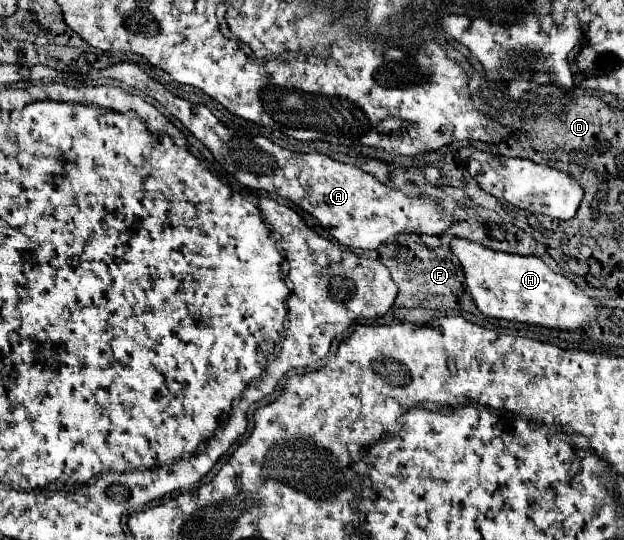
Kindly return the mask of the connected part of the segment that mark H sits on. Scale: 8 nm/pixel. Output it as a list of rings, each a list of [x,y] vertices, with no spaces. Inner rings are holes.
[[[453,239],[451,249],[463,265],[467,287],[477,309],[483,315],[541,325],[555,331],[579,331],[599,321],[599,309],[593,299],[569,277],[551,271],[539,257],[521,257],[513,253],[491,251],[479,243]]]

